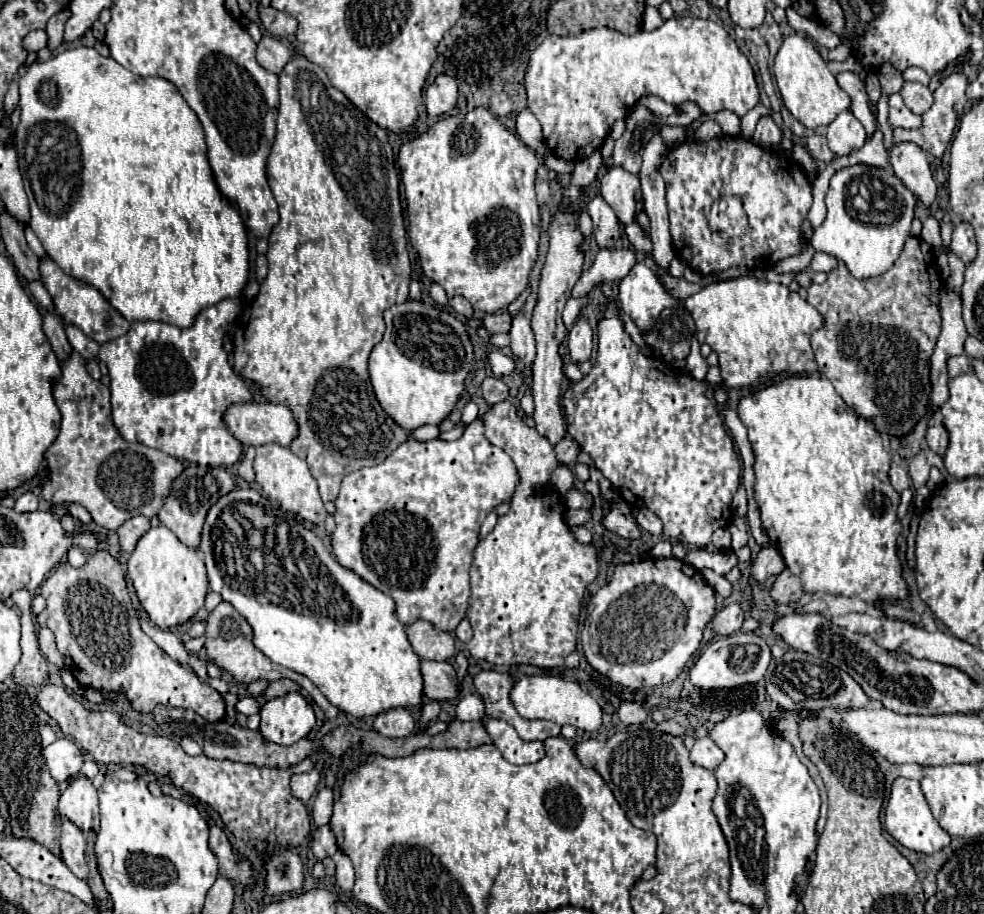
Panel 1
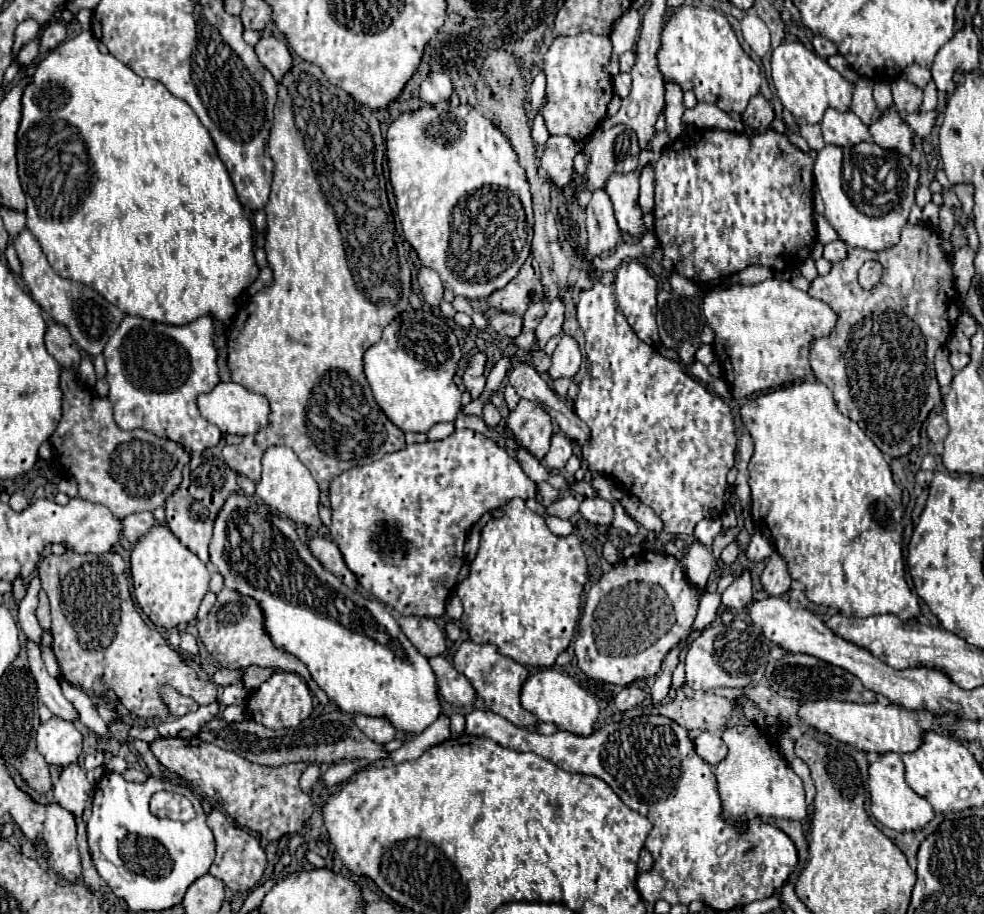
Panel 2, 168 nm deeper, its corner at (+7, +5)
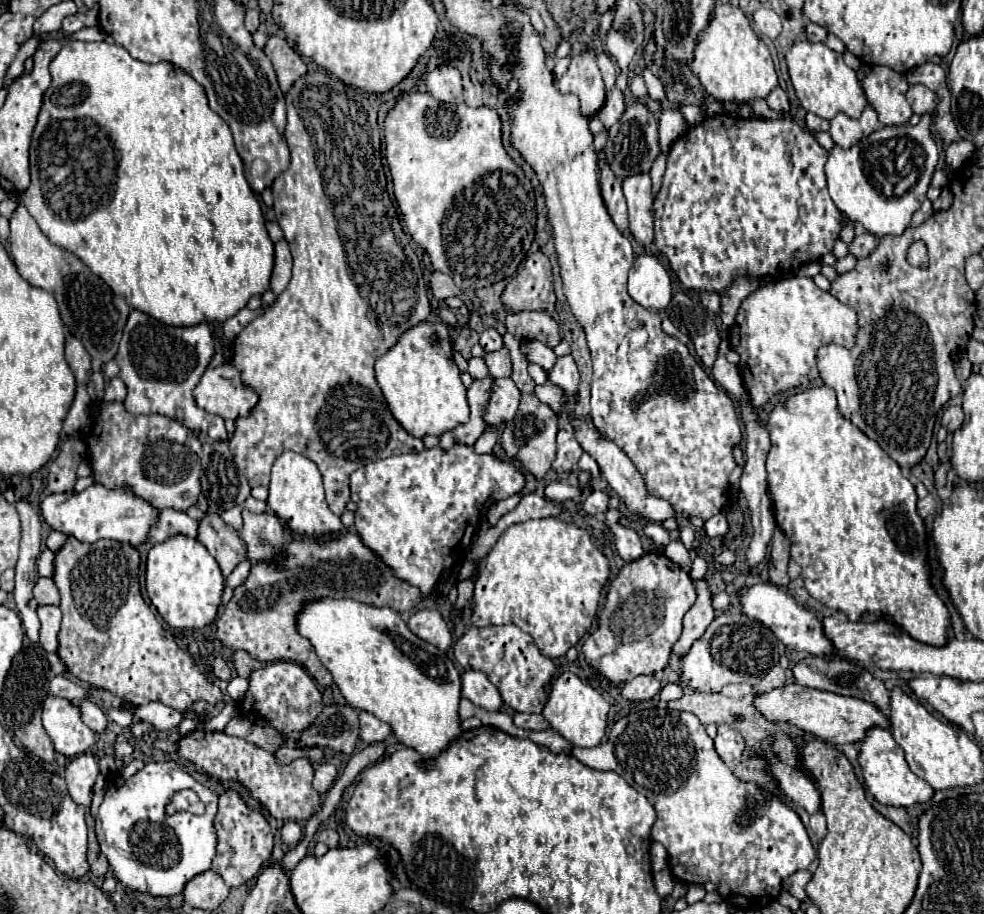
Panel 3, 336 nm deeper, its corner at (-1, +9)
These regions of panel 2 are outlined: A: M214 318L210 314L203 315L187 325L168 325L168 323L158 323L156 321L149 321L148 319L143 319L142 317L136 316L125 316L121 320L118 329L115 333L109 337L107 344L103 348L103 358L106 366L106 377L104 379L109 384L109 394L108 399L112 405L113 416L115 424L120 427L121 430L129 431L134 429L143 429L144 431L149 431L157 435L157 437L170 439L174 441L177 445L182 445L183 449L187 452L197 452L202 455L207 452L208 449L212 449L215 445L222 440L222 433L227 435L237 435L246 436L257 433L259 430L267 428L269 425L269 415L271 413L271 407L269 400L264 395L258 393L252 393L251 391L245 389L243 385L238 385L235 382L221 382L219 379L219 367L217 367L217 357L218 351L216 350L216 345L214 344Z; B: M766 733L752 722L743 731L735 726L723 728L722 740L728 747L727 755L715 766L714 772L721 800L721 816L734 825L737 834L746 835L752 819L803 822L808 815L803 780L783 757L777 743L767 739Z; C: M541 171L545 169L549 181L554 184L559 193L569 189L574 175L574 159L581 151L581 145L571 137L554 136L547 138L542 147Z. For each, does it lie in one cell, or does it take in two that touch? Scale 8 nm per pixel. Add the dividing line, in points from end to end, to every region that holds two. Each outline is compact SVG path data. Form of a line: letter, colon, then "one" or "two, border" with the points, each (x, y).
A: two, border (220, 382), (209, 392), (201, 393), (198, 396), (197, 406), (198, 410), (222, 432)
B: one
C: one

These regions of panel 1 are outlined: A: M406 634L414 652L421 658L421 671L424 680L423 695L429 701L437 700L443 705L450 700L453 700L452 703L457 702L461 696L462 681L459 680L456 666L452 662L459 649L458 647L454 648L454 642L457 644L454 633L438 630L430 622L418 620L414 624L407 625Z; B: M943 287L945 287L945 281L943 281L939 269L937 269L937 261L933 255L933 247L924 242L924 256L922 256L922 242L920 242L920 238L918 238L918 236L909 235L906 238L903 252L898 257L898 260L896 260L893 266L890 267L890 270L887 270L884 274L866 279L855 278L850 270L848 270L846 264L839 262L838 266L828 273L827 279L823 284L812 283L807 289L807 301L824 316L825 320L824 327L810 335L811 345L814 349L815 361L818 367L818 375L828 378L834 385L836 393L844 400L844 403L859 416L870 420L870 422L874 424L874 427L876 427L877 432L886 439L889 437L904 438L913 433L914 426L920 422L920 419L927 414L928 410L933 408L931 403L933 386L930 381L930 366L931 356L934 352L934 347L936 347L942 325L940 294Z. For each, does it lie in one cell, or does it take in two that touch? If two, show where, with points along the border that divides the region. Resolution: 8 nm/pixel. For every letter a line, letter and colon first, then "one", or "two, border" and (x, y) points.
A: two, border (451, 660), (423, 659), (421, 661)
B: one

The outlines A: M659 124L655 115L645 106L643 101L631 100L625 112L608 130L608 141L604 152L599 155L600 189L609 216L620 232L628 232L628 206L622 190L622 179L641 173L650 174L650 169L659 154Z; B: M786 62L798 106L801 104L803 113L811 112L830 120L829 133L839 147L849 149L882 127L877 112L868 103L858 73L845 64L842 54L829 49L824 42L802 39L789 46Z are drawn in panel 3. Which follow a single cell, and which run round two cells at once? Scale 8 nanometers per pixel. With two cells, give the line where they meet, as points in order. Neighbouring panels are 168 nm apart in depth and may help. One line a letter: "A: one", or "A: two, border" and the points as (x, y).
A: two, border (603, 152), (611, 170), (621, 179)
B: two, border (869, 106), (856, 117), (848, 116), (844, 112), (837, 112), (829, 119)

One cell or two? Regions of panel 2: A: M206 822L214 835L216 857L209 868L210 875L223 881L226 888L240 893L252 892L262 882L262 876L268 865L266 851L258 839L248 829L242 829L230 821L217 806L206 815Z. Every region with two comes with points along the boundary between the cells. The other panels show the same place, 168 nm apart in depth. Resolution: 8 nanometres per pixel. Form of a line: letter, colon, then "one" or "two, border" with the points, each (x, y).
A: one

